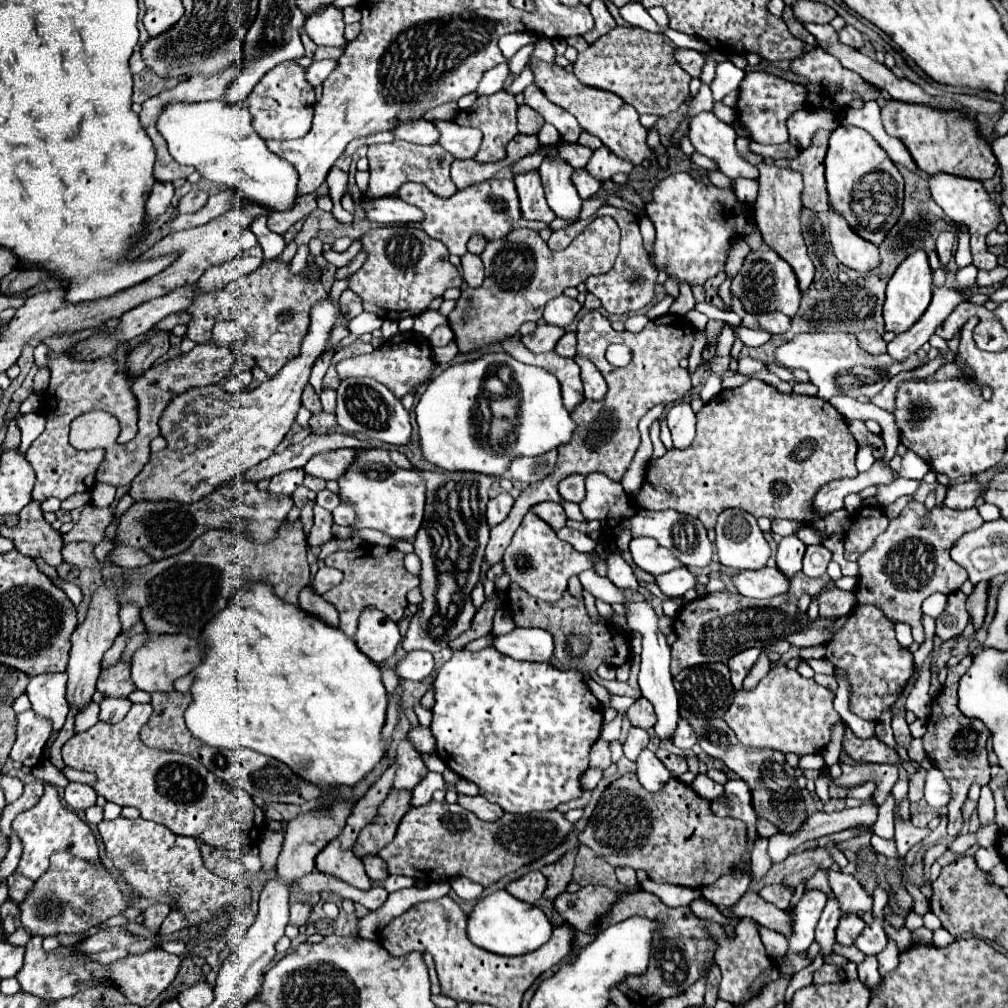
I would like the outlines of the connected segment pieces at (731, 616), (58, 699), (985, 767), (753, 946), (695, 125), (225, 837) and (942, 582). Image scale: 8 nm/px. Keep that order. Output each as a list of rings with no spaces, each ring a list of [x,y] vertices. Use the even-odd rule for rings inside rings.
[[[713,592],[705,598],[687,602],[675,622],[673,630],[677,634],[675,644],[671,646],[671,654],[675,654],[671,668],[689,668],[695,664],[705,662],[727,662],[737,652],[743,652],[747,648],[767,648],[775,644],[775,630],[777,630],[777,642],[787,640],[799,648],[809,646],[823,646],[831,640],[831,628],[835,624],[835,618],[823,618],[819,616],[815,622],[809,620],[807,612],[801,612],[797,606],[797,598],[793,594],[781,594],[767,600],[755,600],[755,598],[743,598],[739,594],[729,592]]]
[[[37,674],[31,676],[25,694],[29,696],[33,710],[39,716],[51,718],[53,732],[59,732],[67,718],[67,700],[65,700],[65,674]]]
[[[965,656],[959,664],[949,668],[947,680],[943,684],[943,692],[933,700],[931,716],[927,720],[927,732],[923,736],[923,746],[927,756],[939,766],[939,770],[945,774],[949,786],[951,786],[951,804],[949,804],[949,834],[957,836],[963,828],[961,820],[961,806],[967,798],[967,790],[971,784],[985,786],[989,782],[989,762],[987,762],[987,738],[989,732],[981,720],[965,718],[957,708],[957,686],[961,676],[971,666],[971,656]]]
[[[741,918],[741,922],[739,922],[739,926],[737,926],[737,938],[735,940],[727,940],[725,938],[725,932],[723,932],[723,928],[719,926],[719,924],[715,924],[715,922],[707,922],[705,920],[705,924],[707,924],[707,928],[711,928],[711,932],[719,932],[719,952],[715,954],[715,958],[717,958],[717,966],[721,968],[721,974],[723,974],[723,980],[721,980],[721,984],[719,984],[719,998],[721,1000],[725,1000],[725,1002],[729,1002],[729,1004],[733,1004],[733,1006],[737,1006],[737,1004],[747,1004],[751,998],[755,998],[761,990],[763,990],[763,986],[767,986],[767,984],[771,984],[771,982],[775,982],[777,978],[779,978],[779,970],[773,966],[773,958],[765,952],[765,946],[761,944],[761,938],[759,938],[759,924],[755,922],[755,920],[751,920],[751,918]],[[761,974],[767,974],[767,980],[761,984],[761,988],[757,990],[757,992],[751,992],[751,986],[753,986],[753,982],[761,976]]]
[[[701,112],[691,120],[689,138],[699,154],[711,158],[719,170],[735,178],[751,178],[757,180],[759,172],[753,164],[749,164],[735,148],[737,134],[731,124],[725,124],[715,118],[713,112]]]
[[[133,704],[119,724],[99,720],[87,732],[67,740],[63,746],[63,762],[75,770],[93,772],[97,776],[93,788],[107,802],[135,806],[141,818],[163,824],[177,836],[191,836],[213,848],[227,850],[257,844],[265,816],[247,792],[231,788],[229,784],[217,784],[215,776],[189,755],[150,748],[141,742],[139,732],[151,712],[151,704]]]
[[[919,502],[907,504],[899,518],[891,520],[889,528],[875,538],[867,552],[859,556],[859,576],[855,588],[857,604],[873,604],[893,624],[909,624],[913,640],[921,646],[925,642],[925,632],[921,626],[921,602],[935,592],[951,594],[967,580],[967,572],[963,572],[963,568],[951,560],[949,550],[959,536],[981,526],[983,518],[979,516],[977,508],[951,510],[935,506],[927,510]],[[923,516],[929,518],[927,524],[919,524]]]

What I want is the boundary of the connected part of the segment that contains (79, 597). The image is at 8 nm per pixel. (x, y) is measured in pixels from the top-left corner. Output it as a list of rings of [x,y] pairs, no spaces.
[[[59,578],[56,580],[56,586],[65,592],[75,607],[80,605],[83,600],[83,594],[77,585]]]

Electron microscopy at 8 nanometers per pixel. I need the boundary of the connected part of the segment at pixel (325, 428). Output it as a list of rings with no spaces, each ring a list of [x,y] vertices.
[[[321,410],[321,412],[317,412],[317,414],[311,416],[309,426],[311,426],[313,432],[321,434],[321,432],[329,432],[329,430],[333,430],[333,428],[337,426],[337,420],[335,420],[335,414],[331,414],[331,412],[327,414],[325,410]]]

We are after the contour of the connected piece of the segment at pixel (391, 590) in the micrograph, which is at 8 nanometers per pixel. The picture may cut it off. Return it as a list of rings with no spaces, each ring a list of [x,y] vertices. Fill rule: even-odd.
[[[363,544],[355,550],[339,550],[325,558],[325,564],[329,568],[339,568],[345,574],[343,582],[339,586],[331,588],[323,598],[337,608],[339,620],[341,620],[341,630],[349,638],[355,636],[357,618],[365,606],[375,606],[377,610],[385,612],[393,622],[399,622],[399,618],[403,616],[403,610],[409,604],[405,594],[411,588],[419,586],[419,578],[405,570],[403,558],[405,558],[405,554],[399,552],[397,548],[385,548],[385,546],[373,546],[373,544]]]

